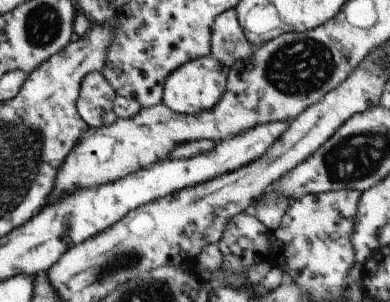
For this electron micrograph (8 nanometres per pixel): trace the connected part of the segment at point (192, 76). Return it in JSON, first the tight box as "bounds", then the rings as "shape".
{"bounds":[163,56,228,114],"shape":[[[204,56],[179,66],[167,77],[163,89],[163,103],[179,114],[199,114],[213,108],[225,92],[228,68],[222,63]]]}

